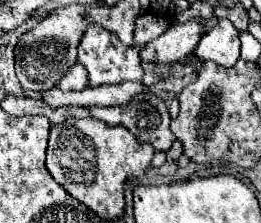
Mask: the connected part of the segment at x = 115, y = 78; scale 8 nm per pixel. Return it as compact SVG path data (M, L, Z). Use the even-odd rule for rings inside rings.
M89 26L89 30L83 34L81 46L79 46L79 62L89 72L89 86L101 86L101 84L121 84L121 82L141 82L143 78L143 66L139 58L139 50L135 46L125 46L115 34L109 34L107 30L101 30L101 26Z

